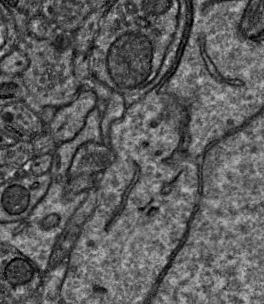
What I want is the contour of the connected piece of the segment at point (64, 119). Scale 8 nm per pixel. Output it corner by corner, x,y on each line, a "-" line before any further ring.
83,87
73,102
56,110
45,131
56,144
70,141
84,127
88,113
98,105
95,92
89,87

